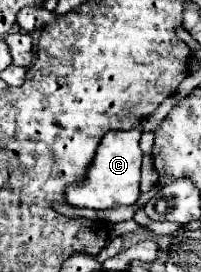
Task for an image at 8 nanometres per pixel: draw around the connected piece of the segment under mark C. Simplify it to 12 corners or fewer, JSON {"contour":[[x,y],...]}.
{"contour":[[141,127],[109,131],[73,207],[137,203]]}

